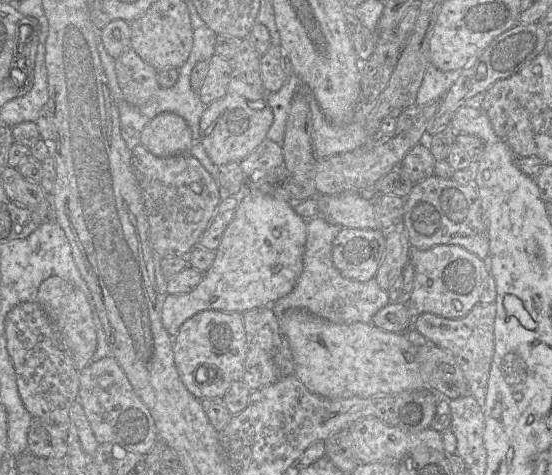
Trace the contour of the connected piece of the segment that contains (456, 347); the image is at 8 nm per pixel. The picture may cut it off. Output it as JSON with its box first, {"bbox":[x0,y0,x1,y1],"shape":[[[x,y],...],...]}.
{"bbox":[412,302,495,408],"shape":[[[479,302],[464,317],[449,319],[432,313],[423,313],[413,320],[412,328],[421,333],[428,342],[450,352],[458,361],[468,382],[470,396],[483,408],[488,387],[490,368],[495,351],[494,325],[495,303]]]}

